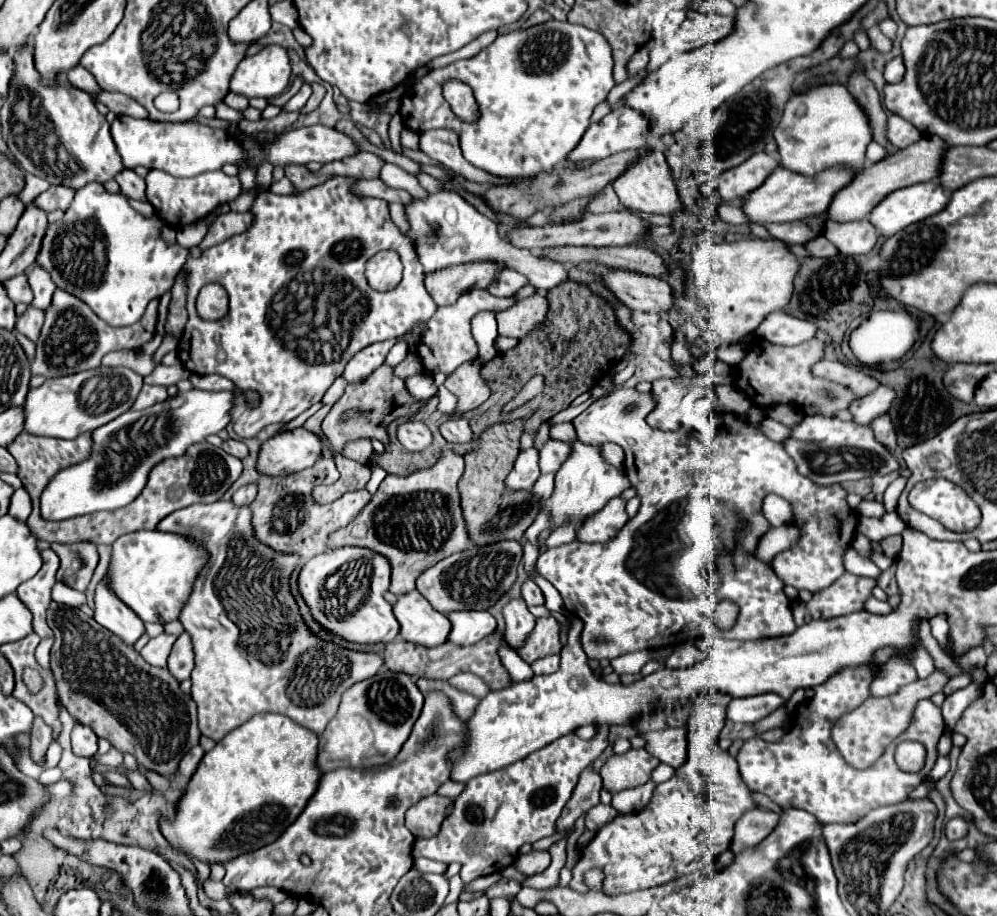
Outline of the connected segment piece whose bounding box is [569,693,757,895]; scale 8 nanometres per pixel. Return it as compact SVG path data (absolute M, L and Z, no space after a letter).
M701 695L691 705L691 717L687 721L687 761L675 769L675 775L659 783L653 791L653 797L645 809L631 815L619 815L611 823L603 825L597 835L589 841L589 845L581 847L581 857L577 865L573 867L573 879L569 887L577 893L587 893L587 885L583 883L583 873L593 867L601 867L605 871L605 883L603 893L605 895L621 895L631 893L637 889L649 889L657 885L665 885L669 881L675 881L677 877L689 875L699 869L711 867L711 863L729 849L735 823L751 809L755 809L753 795L749 787L743 783L737 761L727 751L719 747L719 733L727 719L727 705L729 695Z

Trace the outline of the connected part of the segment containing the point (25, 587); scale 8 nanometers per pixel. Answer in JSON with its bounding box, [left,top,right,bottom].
[17,549,59,637]

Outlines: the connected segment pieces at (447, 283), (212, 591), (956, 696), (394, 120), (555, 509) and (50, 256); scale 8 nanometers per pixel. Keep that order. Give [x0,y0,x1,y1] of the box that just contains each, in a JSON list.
[[427,261,501,305],[157,501,383,741],[941,683,981,731],[389,113,403,151],[539,441,631,541],[35,183,189,325]]

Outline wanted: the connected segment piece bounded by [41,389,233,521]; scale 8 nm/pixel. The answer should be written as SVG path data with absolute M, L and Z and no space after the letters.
M191 389L143 411L127 411L107 425L95 429L91 457L77 465L59 469L43 489L41 517L49 521L63 521L129 505L133 497L137 497L147 485L147 477L153 465L169 457L179 457L191 445L205 441L207 435L225 429L229 425L231 407L231 391Z

